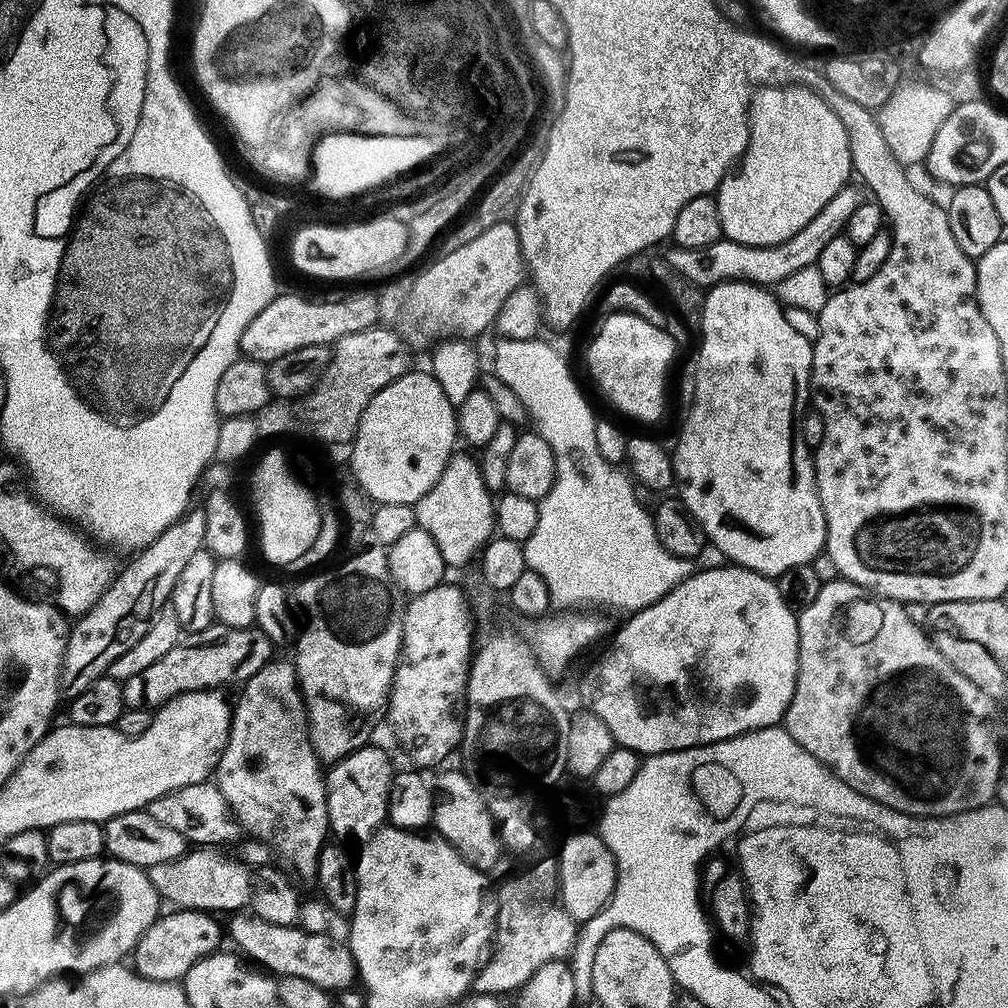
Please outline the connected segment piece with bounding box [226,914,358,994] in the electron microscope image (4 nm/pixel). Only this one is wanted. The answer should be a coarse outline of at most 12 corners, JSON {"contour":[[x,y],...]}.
{"contour":[[252,914],[226,924],[249,961],[333,994],[357,983],[343,939]]}

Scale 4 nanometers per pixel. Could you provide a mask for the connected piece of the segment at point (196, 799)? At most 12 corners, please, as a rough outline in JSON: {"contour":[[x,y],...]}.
{"contour":[[182,786],[146,809],[192,846],[232,844],[240,821],[219,786]]}

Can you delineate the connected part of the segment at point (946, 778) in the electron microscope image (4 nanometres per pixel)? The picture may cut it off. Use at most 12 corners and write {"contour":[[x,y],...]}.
{"contour":[[904,605],[799,609],[782,727],[908,816],[996,800],[997,701]]}

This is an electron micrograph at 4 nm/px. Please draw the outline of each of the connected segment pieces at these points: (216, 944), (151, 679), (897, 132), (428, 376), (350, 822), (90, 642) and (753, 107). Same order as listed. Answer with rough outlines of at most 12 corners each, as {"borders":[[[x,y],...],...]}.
{"borders":[[[161,915],[136,943],[134,967],[180,982],[221,947],[217,917]],[[213,622],[144,671],[143,703],[243,685],[273,659],[259,627]],[[901,83],[879,109],[899,164],[927,161],[954,99]],[[431,371],[374,394],[350,472],[376,504],[415,506],[458,444]],[[375,746],[327,769],[328,826],[363,842],[388,819],[391,758]],[[189,510],[69,627],[62,688],[81,696],[146,634],[206,514]],[[765,86],[714,193],[721,233],[794,238],[852,175],[838,114]]]}

